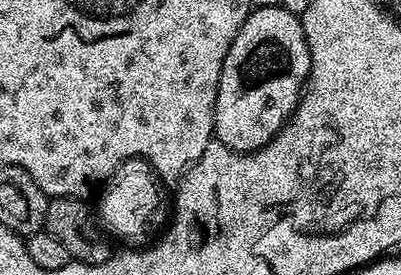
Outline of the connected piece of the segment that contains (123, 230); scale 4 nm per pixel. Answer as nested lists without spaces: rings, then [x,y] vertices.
[[[135,155],[126,161],[122,161],[122,165],[112,174],[112,178],[103,184],[102,190],[99,192],[99,195],[101,195],[98,219],[103,230],[112,237],[117,235],[120,239],[133,239],[136,242],[133,244],[136,245],[151,244],[169,226],[170,216],[174,211],[177,186],[178,184],[174,181],[166,181],[165,178],[156,174],[140,155]]]

